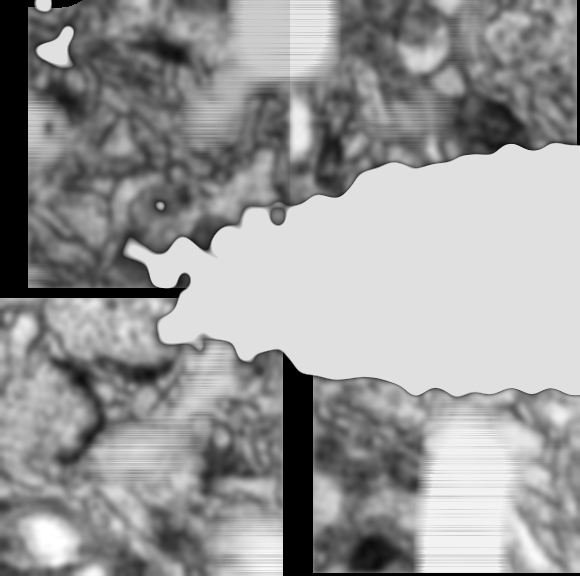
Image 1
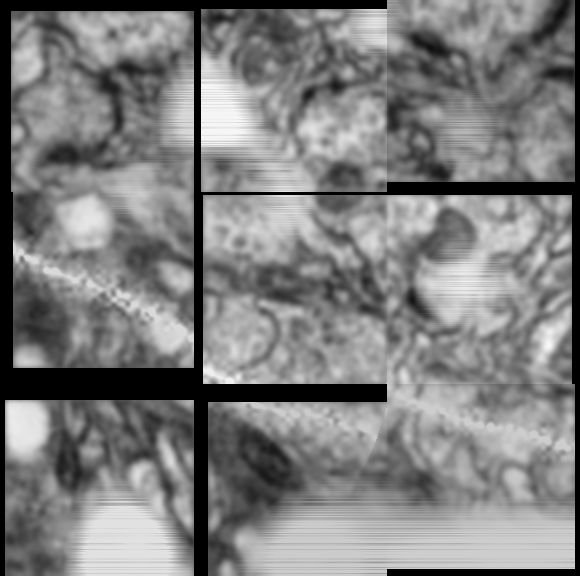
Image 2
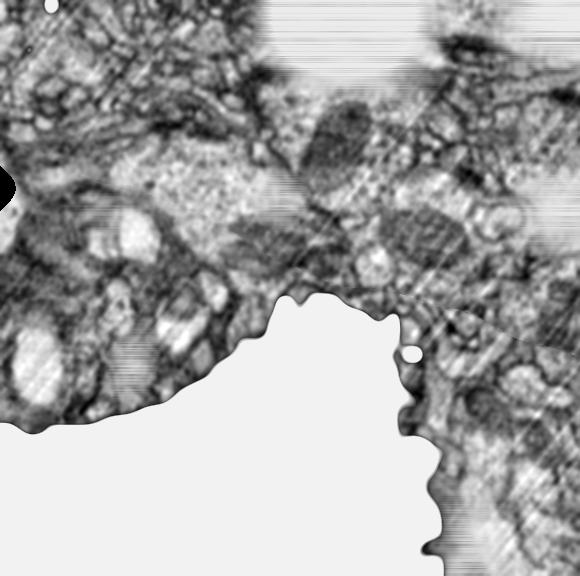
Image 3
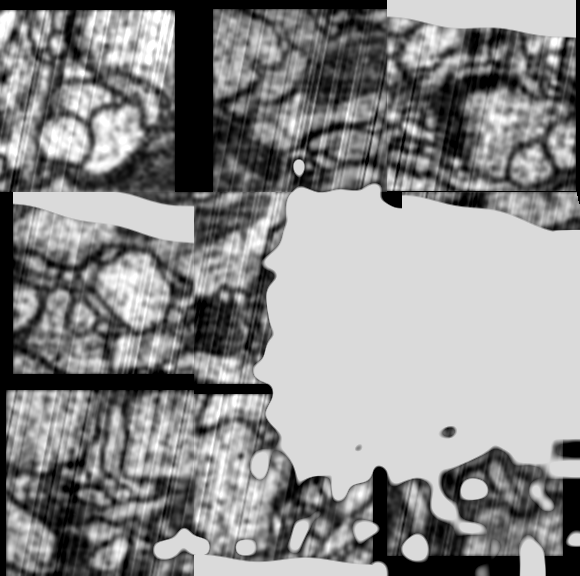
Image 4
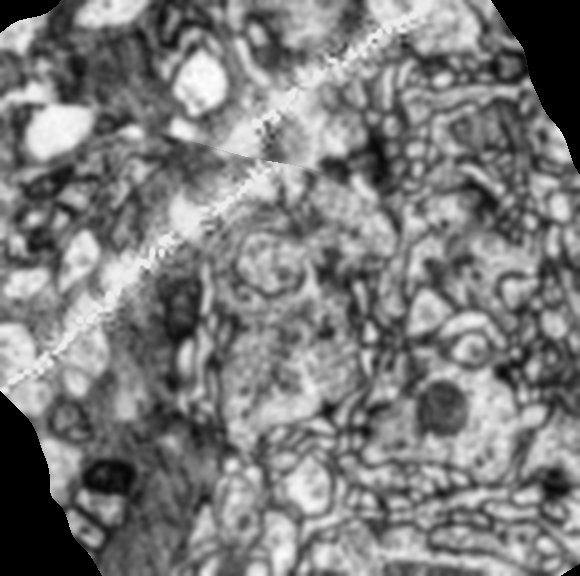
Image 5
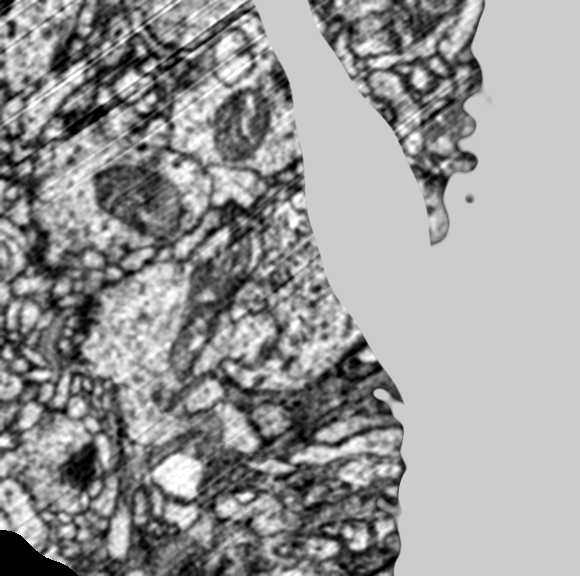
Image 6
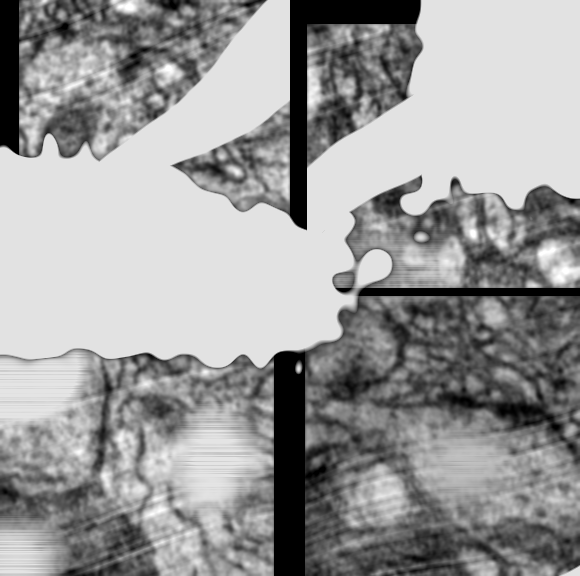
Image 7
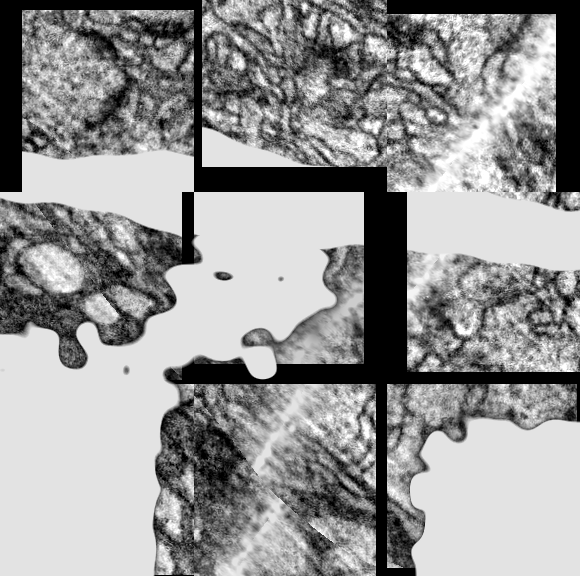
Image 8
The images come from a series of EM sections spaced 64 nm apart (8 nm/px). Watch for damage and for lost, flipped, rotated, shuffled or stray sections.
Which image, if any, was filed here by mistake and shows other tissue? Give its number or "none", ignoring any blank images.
4

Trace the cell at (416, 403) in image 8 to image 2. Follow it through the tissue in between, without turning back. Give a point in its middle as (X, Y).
(447, 388)

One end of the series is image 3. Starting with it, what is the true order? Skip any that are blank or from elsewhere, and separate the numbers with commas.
3, 6, 7, 2, 5, 1, 8

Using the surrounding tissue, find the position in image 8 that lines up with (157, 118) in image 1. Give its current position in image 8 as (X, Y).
(392, 101)

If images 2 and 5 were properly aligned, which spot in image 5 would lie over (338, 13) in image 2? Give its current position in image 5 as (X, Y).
(558, 168)

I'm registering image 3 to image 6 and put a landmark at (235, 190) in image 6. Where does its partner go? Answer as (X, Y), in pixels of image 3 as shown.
(362, 243)

